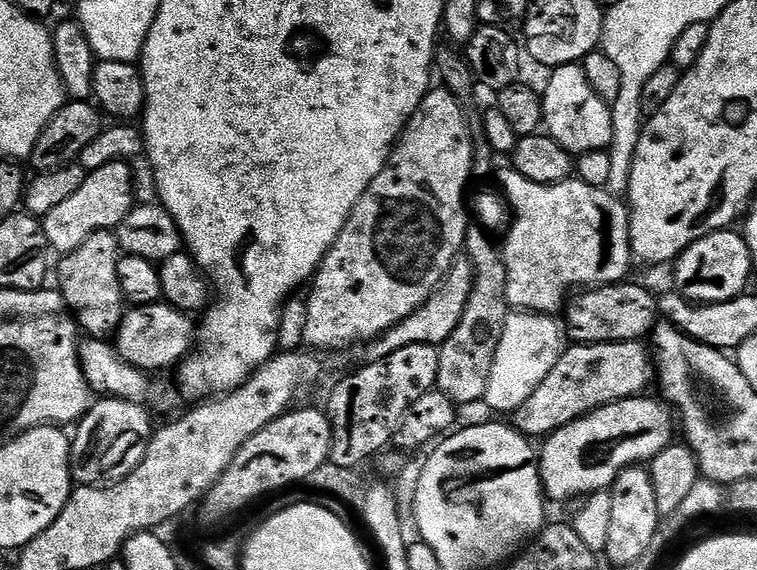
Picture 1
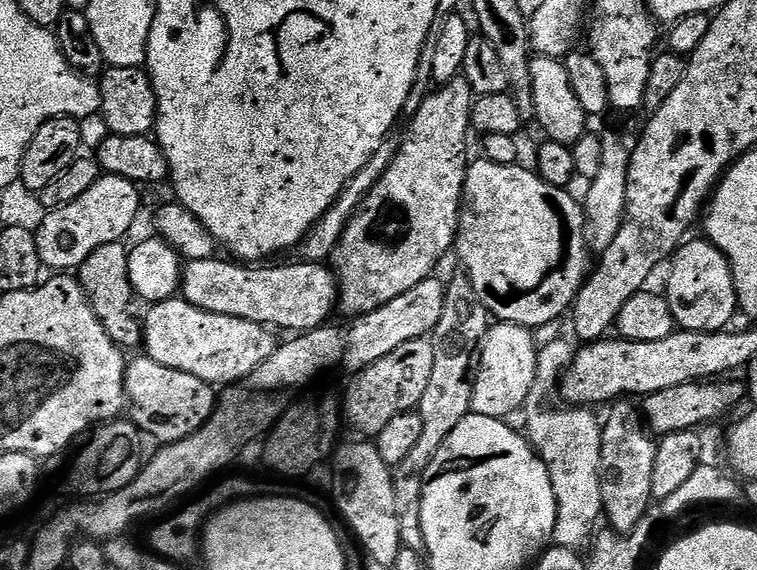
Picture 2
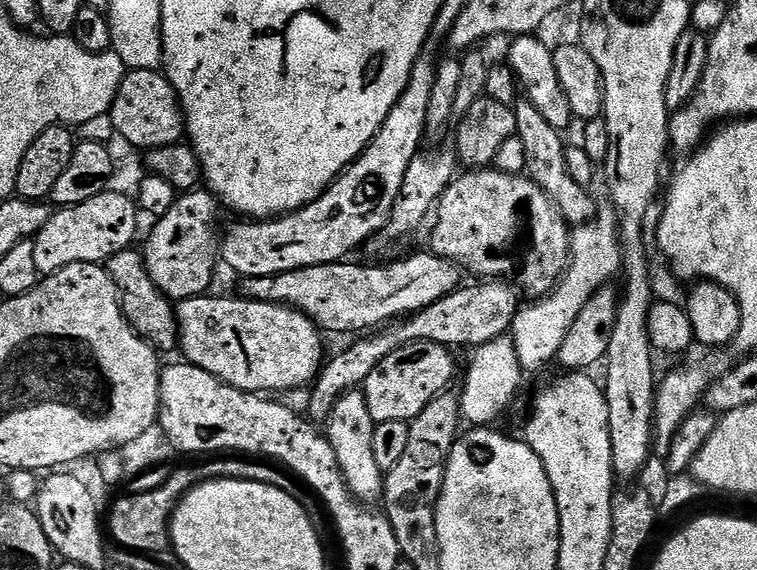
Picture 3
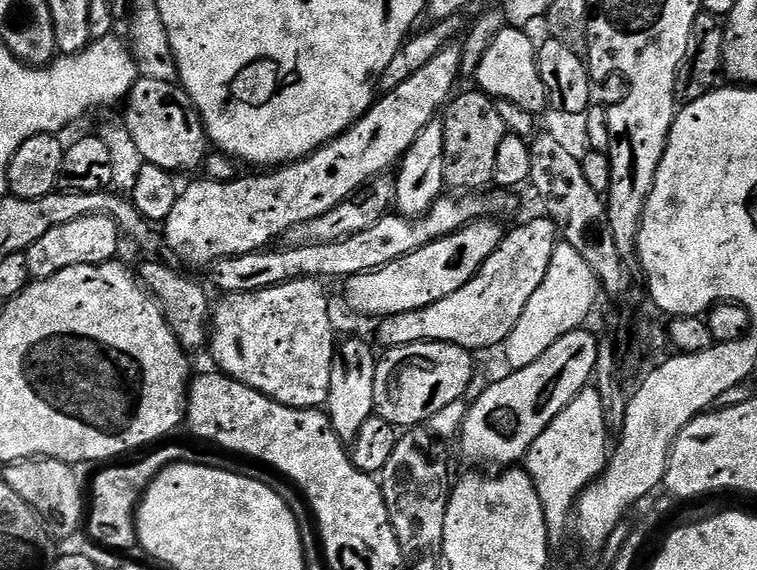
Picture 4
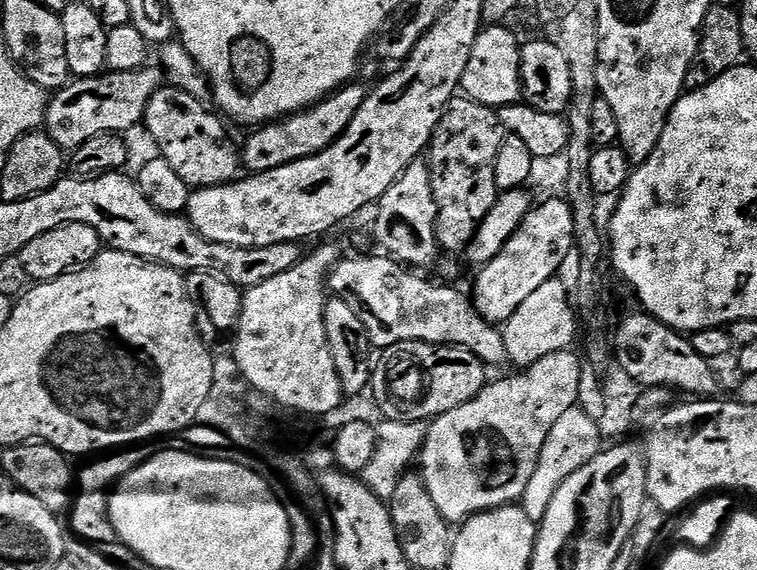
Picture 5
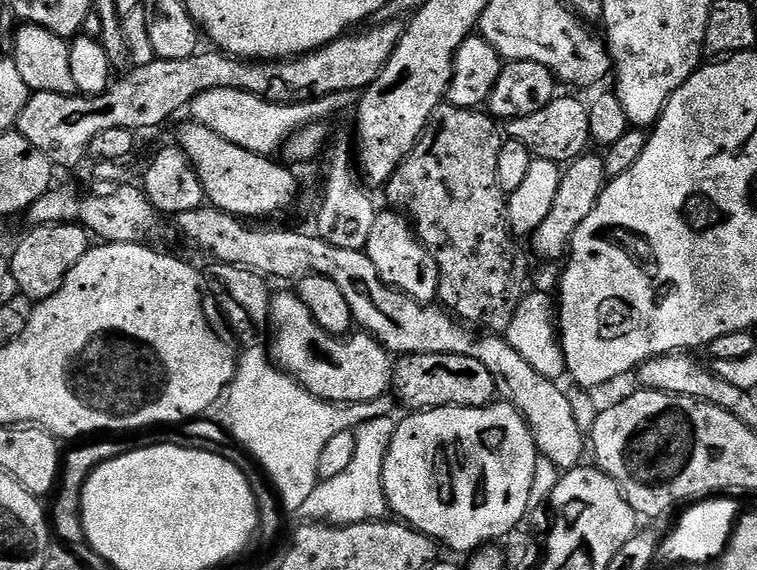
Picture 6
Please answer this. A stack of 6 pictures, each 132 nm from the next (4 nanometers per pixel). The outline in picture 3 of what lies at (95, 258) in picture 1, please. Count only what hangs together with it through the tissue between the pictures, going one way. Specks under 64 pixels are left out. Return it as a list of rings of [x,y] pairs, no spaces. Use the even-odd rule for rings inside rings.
[[[135,247],[122,250],[111,256],[106,262],[110,278],[120,292],[120,305],[124,307],[124,317],[143,340],[147,340],[157,353],[176,352],[178,348],[178,329],[176,310],[173,301],[154,286],[150,274],[144,265],[144,257]]]

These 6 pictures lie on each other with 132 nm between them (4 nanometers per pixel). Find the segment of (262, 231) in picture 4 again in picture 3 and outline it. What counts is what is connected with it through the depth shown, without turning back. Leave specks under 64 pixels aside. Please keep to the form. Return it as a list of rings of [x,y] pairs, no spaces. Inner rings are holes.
[[[193,190],[177,195],[174,206],[155,221],[148,241],[142,247],[144,265],[158,290],[169,300],[179,302],[203,296],[212,284],[212,275],[218,268],[218,228],[216,232],[218,201],[207,190]]]

